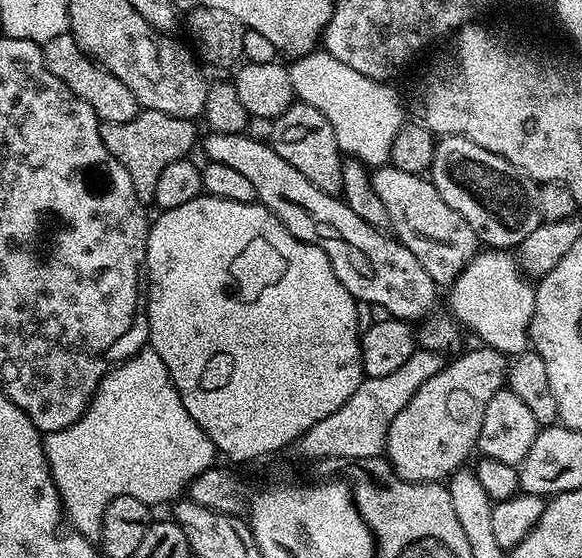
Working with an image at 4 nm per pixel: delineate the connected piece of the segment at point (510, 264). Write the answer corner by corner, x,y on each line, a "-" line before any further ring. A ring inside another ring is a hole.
485,249
477,254
466,267
463,273
448,288
449,303
453,306
452,318
462,328
474,331
480,342
487,347
494,347
506,357
516,357
523,354
530,346
529,326
531,317
535,313
536,286
527,278
518,256
509,249

